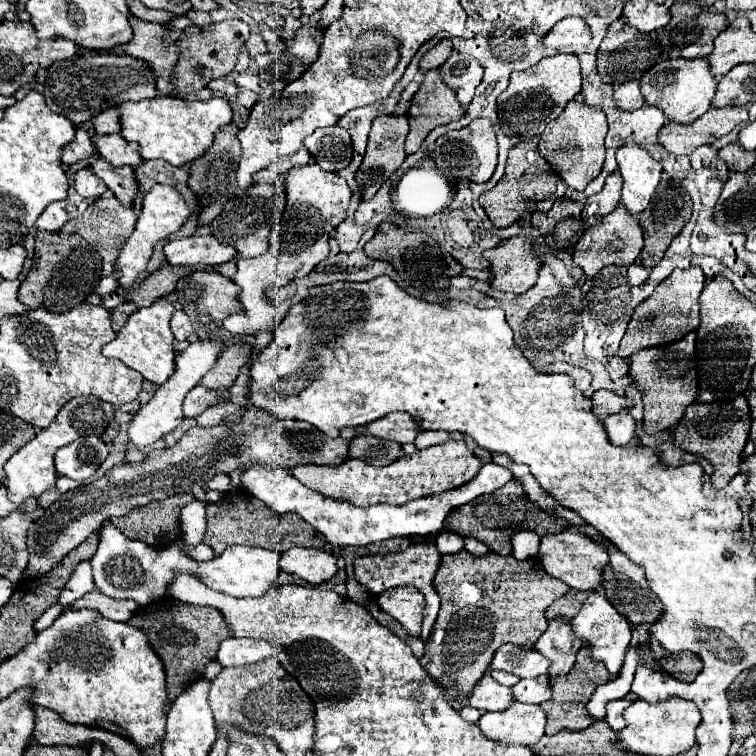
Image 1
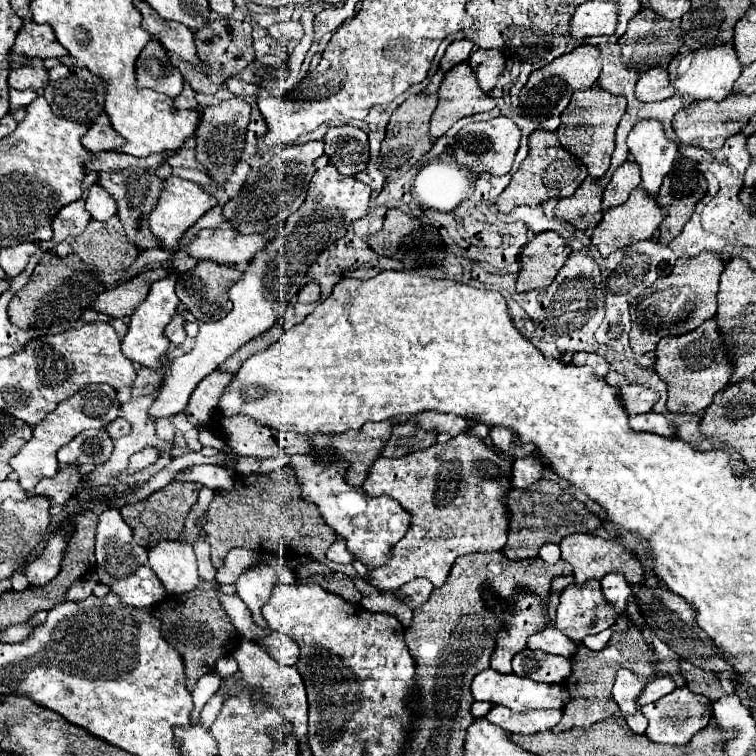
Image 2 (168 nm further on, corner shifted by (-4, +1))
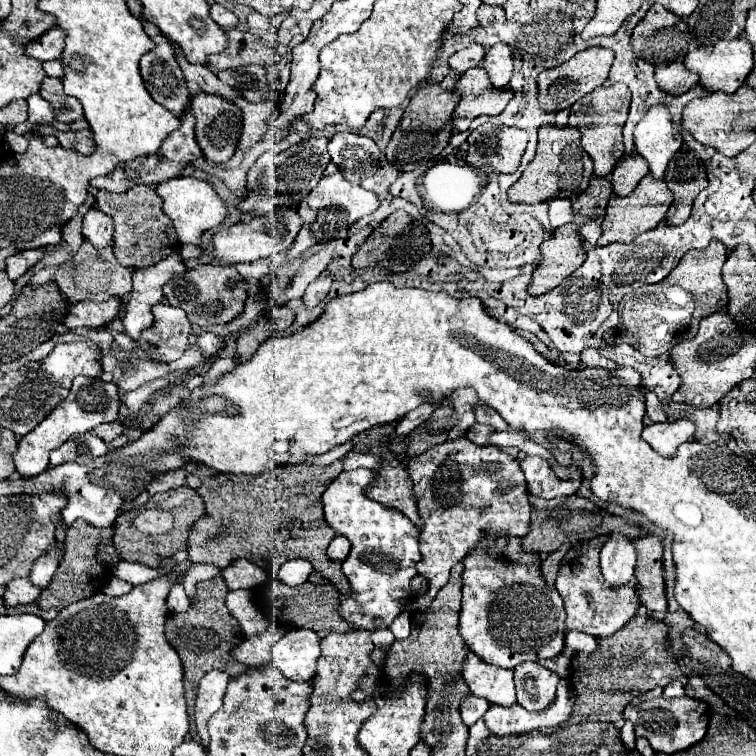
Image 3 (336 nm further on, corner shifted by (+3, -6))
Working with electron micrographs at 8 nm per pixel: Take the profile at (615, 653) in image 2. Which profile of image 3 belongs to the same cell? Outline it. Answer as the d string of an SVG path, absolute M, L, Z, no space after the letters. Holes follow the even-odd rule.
M642 616L642 620L632 620L626 626L622 626L616 634L610 638L600 638L598 640L598 650L592 654L576 654L572 658L572 668L570 668L570 684L576 692L576 700L572 706L572 714L566 720L566 726L578 724L578 722L618 722L622 718L622 712L626 708L626 696L628 692L648 692L656 686L668 686L672 680L676 680L676 662L666 650L666 636L668 628L666 624L652 620L648 616Z

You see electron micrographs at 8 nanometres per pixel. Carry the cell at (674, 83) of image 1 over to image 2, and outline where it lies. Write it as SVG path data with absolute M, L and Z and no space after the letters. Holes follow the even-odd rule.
M723 43L723 45L706 46L697 49L682 50L669 65L669 77L671 77L671 87L675 87L677 95L691 95L695 101L701 99L713 99L713 101L723 101L731 91L733 85L741 73L743 65L735 57L733 43Z

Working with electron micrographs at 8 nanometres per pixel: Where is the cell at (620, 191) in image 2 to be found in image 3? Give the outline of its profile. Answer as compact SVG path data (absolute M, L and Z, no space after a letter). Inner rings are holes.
M628 156L620 164L616 164L610 182L612 182L612 194L616 196L628 196L636 184L648 174L648 164L640 160L640 156Z

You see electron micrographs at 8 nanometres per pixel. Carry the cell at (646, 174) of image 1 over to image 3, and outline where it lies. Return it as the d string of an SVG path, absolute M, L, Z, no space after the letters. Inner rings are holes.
M656 106L634 128L636 154L648 162L650 176L662 178L668 162L682 146L678 130L670 124L670 114Z

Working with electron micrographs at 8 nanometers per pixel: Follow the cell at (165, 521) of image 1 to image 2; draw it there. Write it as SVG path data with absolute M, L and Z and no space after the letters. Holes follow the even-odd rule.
M171 481L167 487L155 491L153 495L149 495L145 501L135 503L135 505L123 505L119 511L125 519L125 523L133 529L133 539L135 543L139 543L145 549L155 547L159 541L165 539L179 539L181 531L183 531L183 523L185 517L191 509L191 505L197 501L199 497L199 483L181 483L181 481Z

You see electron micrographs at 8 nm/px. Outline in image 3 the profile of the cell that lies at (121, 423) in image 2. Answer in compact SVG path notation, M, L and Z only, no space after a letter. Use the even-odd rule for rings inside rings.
M114 420L114 422L108 422L108 424L100 424L100 428L94 428L94 432L104 440L104 442L110 442L114 438L118 438L122 432L124 432L124 424L120 420Z

